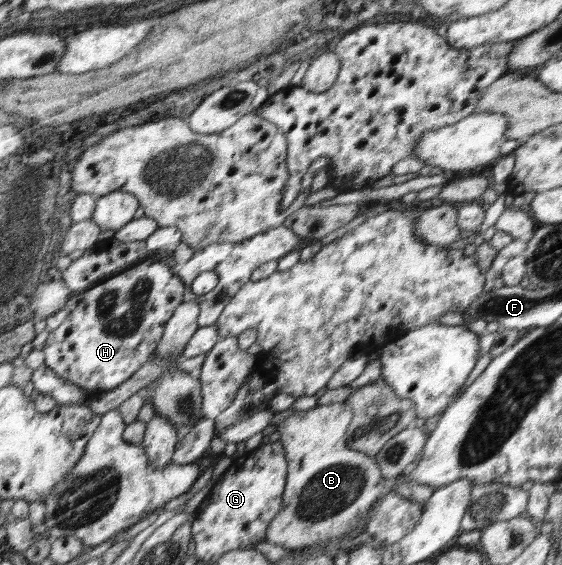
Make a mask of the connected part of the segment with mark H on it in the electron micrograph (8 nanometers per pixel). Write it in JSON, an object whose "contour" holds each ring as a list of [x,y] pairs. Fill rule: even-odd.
{"contour":[[[145,259],[135,267],[90,288],[64,322],[48,335],[41,349],[45,357],[44,365],[60,378],[94,395],[109,392],[124,384],[145,362],[157,356],[165,326],[184,302],[185,283],[172,267],[170,259]]]}

